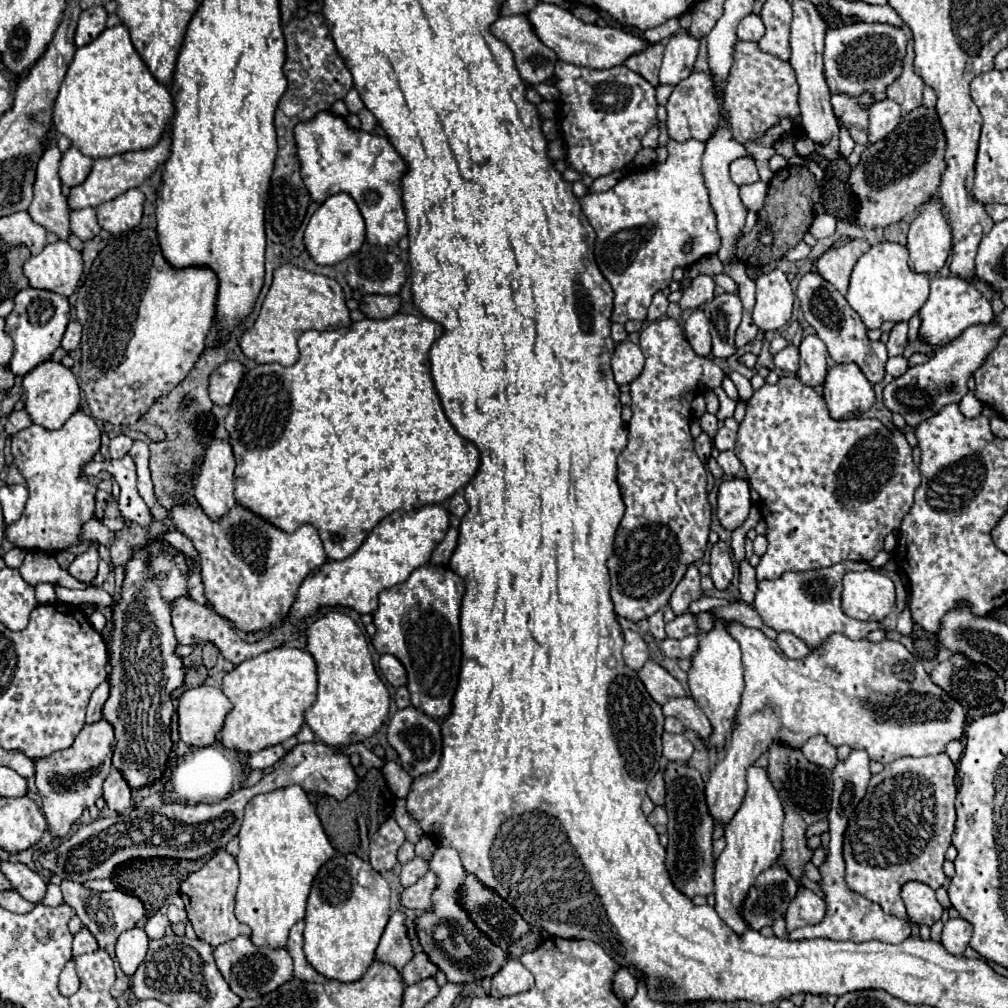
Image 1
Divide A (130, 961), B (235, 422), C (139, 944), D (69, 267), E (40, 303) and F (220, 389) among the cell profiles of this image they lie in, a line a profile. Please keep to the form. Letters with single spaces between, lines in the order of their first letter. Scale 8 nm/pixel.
A C
B
D
E
F

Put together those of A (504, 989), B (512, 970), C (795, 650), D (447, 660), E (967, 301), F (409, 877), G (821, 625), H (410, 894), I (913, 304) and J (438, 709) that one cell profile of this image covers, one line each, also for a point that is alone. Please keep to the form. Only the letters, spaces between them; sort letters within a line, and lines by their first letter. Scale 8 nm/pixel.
A B
C
D J
E
F
G
H
I

